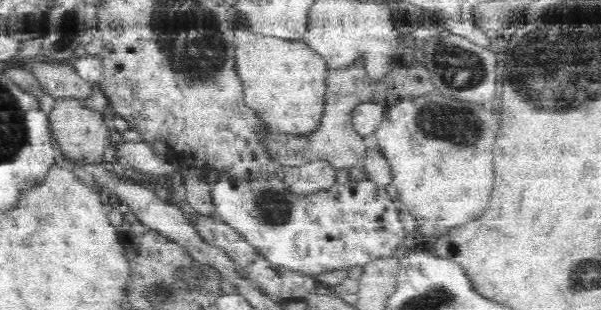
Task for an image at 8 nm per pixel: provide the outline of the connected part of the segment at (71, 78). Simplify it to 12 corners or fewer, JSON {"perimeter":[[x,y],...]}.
{"perimeter":[[33,60],[28,67],[47,95],[84,102],[92,83],[75,68]]}

